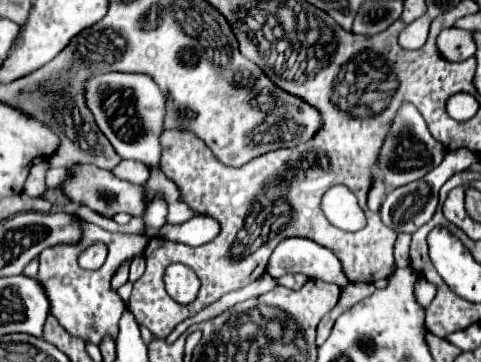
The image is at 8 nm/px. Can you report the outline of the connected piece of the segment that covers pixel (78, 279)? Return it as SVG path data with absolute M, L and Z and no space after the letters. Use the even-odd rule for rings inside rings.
M80 218L80 230L82 236L76 244L58 244L54 248L46 248L40 256L40 268L36 274L36 280L42 284L46 298L50 302L50 314L56 316L60 326L82 340L90 340L94 344L100 344L100 340L110 334L114 338L114 332L118 332L118 316L122 316L122 300L118 298L116 290L110 288L110 280L114 276L114 270L128 258L134 258L144 252L148 238L144 236L128 236L128 234L112 234L102 228L98 228L92 222L86 222ZM92 242L104 242L108 246L108 258L98 270L82 270L78 266L78 254L90 246Z

